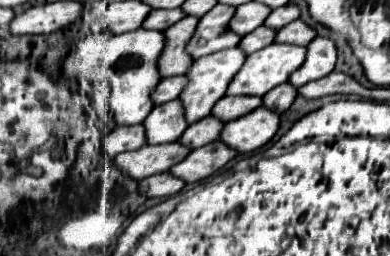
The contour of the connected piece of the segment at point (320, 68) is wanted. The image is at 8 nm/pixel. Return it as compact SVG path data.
M317 36L309 46L307 46L307 60L305 64L293 72L293 76L289 78L289 82L299 88L311 80L319 80L323 76L327 76L329 72L333 72L337 62L337 46L331 38L323 38Z

